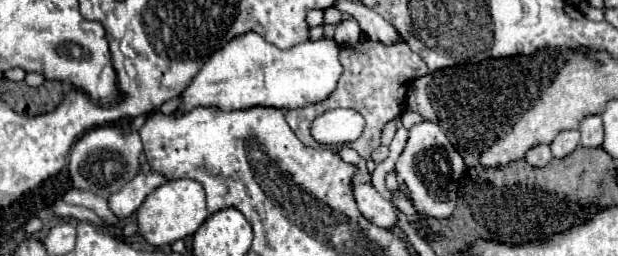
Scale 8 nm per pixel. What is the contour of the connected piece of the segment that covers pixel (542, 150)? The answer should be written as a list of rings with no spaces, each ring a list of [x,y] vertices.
[[[539,144],[539,146],[531,148],[531,152],[527,152],[525,160],[531,166],[545,166],[545,164],[549,164],[553,160],[553,156],[551,156],[551,150],[549,150],[547,144]]]

